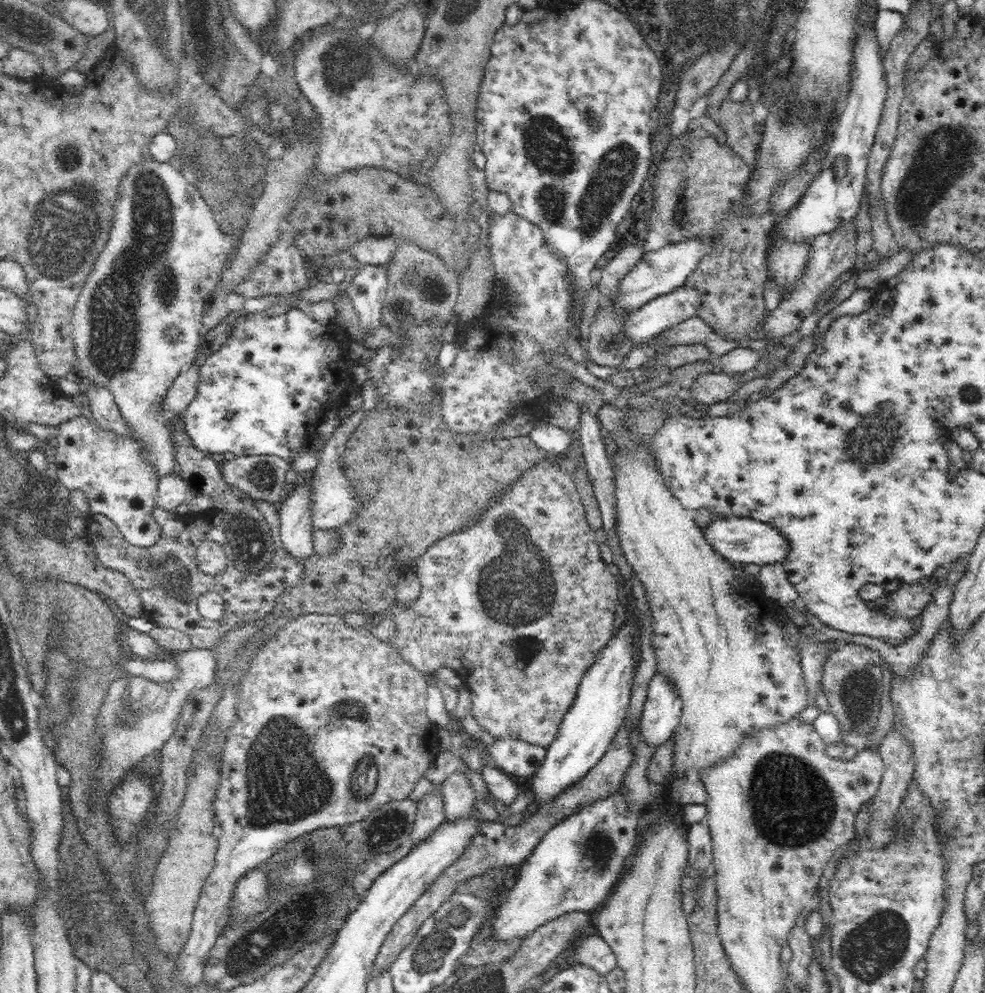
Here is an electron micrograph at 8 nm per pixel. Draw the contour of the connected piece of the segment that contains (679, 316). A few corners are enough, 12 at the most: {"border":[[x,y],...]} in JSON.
{"border":[[684,284],[628,316],[624,334],[650,342],[698,316],[700,292]]}

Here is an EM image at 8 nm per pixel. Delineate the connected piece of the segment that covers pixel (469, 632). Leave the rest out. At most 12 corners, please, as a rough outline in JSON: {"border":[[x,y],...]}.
{"border":[[560,456],[392,606],[494,740],[548,750],[624,604]]}

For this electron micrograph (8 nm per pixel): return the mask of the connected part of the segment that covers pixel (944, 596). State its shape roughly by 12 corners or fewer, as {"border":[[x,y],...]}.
{"border":[[938,584],[908,642],[846,634],[808,620],[830,642],[878,650],[898,684],[908,684],[934,636],[950,620],[954,584]]}

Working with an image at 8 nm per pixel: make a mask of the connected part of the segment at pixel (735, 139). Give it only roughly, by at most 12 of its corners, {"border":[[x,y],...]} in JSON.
{"border":[[724,100],[716,114],[728,146],[756,170],[752,102]]}

